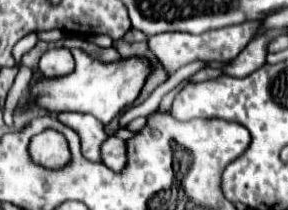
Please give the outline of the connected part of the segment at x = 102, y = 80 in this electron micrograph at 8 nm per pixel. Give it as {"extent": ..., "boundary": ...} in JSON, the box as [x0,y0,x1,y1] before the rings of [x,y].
{"extent":[23,48,151,126],"boundary":[[[75,48],[71,50],[71,54],[75,58],[75,70],[59,78],[45,78],[45,76],[39,78],[31,86],[31,98],[35,98],[35,102],[27,100],[23,104],[23,112],[29,112],[33,108],[43,108],[55,114],[81,112],[95,116],[101,124],[107,126],[113,118],[117,118],[125,108],[129,108],[137,100],[143,82],[151,70],[149,62],[143,58],[127,58],[127,60],[105,64]]]}

